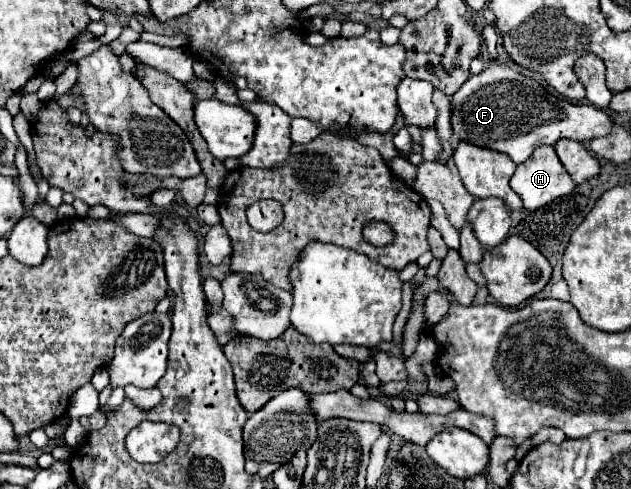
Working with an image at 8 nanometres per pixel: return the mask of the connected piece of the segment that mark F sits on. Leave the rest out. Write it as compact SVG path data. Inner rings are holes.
M495 60L495 64L487 66L481 74L471 76L457 90L457 94L453 94L451 112L453 112L451 126L453 126L453 132L459 140L509 154L509 158L515 164L525 162L537 146L555 144L559 138L571 138L571 140L579 140L579 142L601 138L601 136L609 134L615 126L615 120L609 116L609 112L593 108L591 104L575 104L575 102L567 102L563 98L557 98L557 96L549 94L537 80L521 74L509 62L501 62L501 60Z

